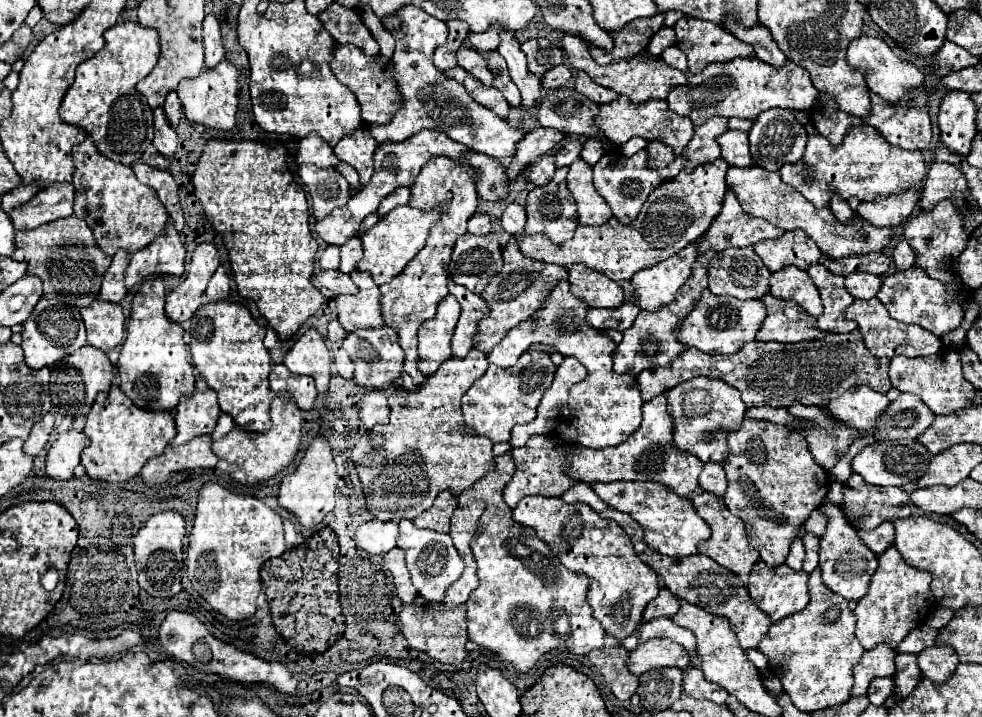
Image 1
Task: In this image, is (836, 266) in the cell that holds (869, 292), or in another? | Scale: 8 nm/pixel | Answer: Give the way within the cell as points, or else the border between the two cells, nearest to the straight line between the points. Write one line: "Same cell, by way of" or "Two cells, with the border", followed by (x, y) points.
Two cells, with the border (845, 278), (846, 275), (850, 275), (850, 273), (855, 273), (856, 271), (874, 273), (874, 275), (881, 276)

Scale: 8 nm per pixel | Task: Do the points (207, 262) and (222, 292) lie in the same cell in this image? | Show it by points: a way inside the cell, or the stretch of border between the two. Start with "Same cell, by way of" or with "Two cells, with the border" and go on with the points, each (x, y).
Two cells, with the border (206, 301), (205, 292), (208, 283), (210, 282), (212, 275), (216, 272), (216, 269), (221, 265)

